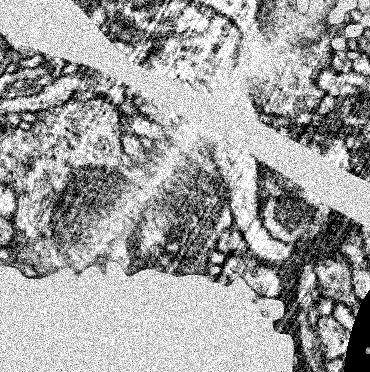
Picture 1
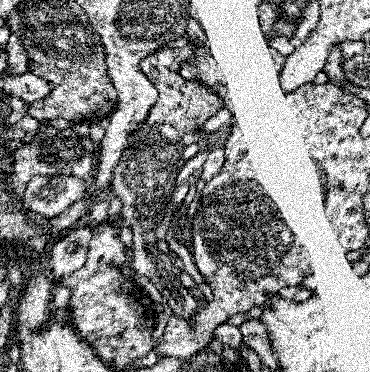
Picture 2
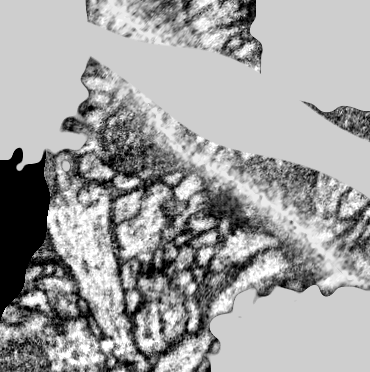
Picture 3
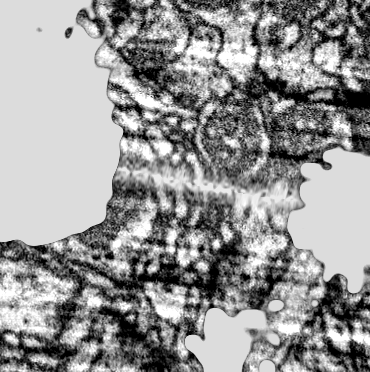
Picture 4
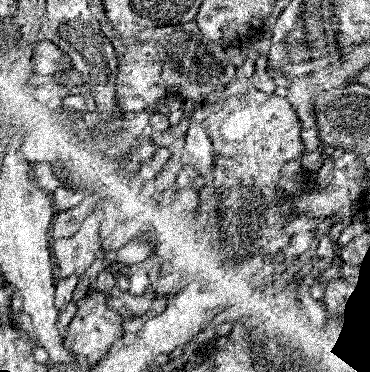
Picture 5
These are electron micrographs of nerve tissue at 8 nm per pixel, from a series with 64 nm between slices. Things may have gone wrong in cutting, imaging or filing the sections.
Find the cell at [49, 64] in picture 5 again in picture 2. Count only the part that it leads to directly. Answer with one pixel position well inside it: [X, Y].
[30, 88]

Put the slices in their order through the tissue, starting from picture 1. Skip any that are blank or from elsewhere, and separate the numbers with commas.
1, 2, 4, 3, 5

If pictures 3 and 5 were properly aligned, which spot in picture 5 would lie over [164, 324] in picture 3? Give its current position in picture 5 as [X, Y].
[101, 334]

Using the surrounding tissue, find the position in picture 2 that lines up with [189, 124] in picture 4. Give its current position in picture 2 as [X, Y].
[189, 147]

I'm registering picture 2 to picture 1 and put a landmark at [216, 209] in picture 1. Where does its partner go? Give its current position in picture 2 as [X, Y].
[132, 182]

